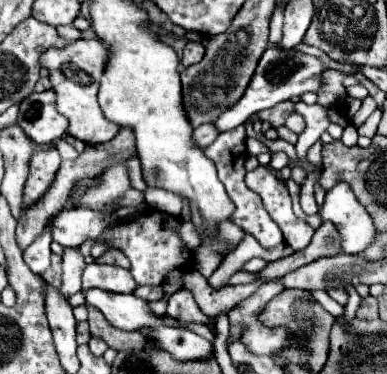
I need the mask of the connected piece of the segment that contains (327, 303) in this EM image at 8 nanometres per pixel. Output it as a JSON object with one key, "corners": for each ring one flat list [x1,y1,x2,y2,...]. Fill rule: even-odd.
{"corners":[[317,290,313,292,313,298,319,302,322,307,332,314,335,318,343,316,344,307,328,296,324,290]]}

